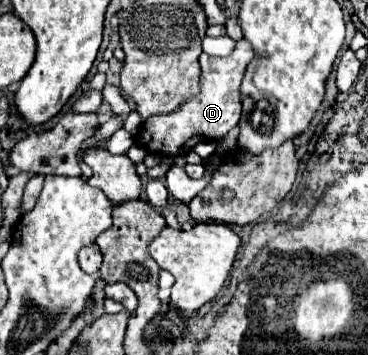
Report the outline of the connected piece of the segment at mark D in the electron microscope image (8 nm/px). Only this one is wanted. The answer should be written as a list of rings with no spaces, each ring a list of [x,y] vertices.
[[[246,39],[238,41],[236,49],[226,57],[212,57],[212,55],[202,53],[200,55],[202,79],[200,79],[198,97],[194,97],[194,101],[188,101],[182,109],[174,113],[156,115],[144,121],[136,135],[136,145],[144,147],[148,153],[158,155],[158,157],[166,157],[166,155],[178,157],[192,151],[200,141],[222,139],[230,129],[238,125],[240,111],[242,111],[240,109],[240,81],[252,57],[254,53]]]

